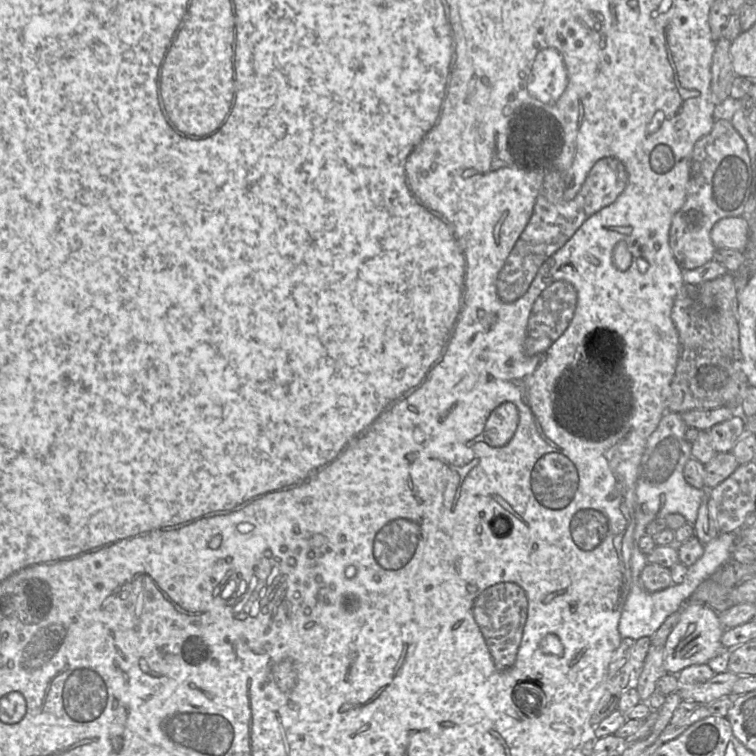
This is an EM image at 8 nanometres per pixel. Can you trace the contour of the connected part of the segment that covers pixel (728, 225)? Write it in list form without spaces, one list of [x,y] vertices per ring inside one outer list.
[[[744,216],[726,217],[712,227],[711,240],[716,249],[743,251],[749,239],[749,224]]]

